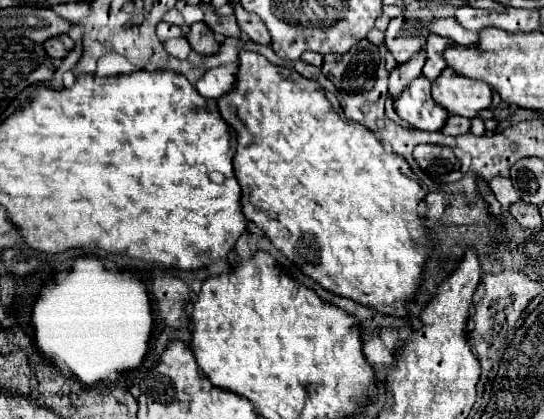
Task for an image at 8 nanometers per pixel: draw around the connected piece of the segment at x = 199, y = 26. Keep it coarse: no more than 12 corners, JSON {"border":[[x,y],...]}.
{"border":[[195,22],[185,34],[191,48],[211,56],[219,50],[215,34]]}

